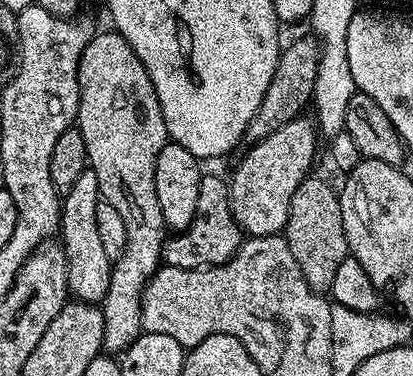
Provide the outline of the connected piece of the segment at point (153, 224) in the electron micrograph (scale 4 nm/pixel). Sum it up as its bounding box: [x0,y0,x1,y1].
[76,31,168,355]

